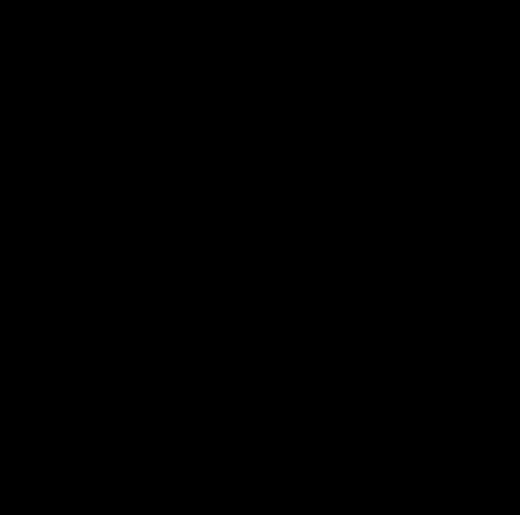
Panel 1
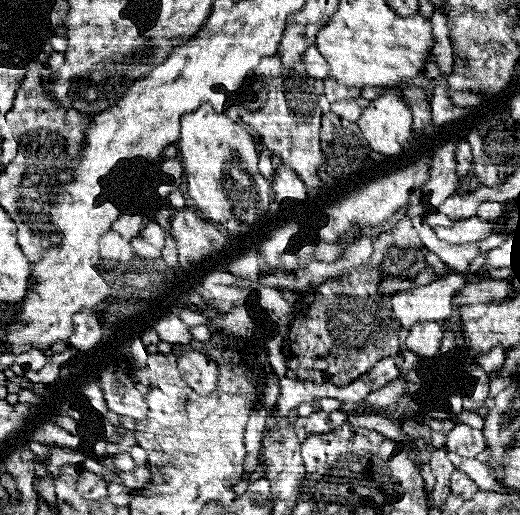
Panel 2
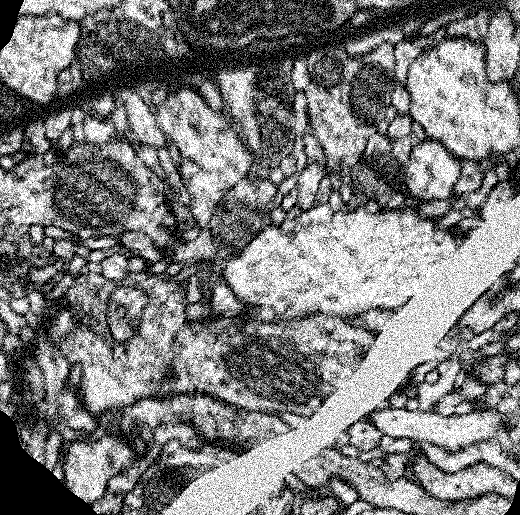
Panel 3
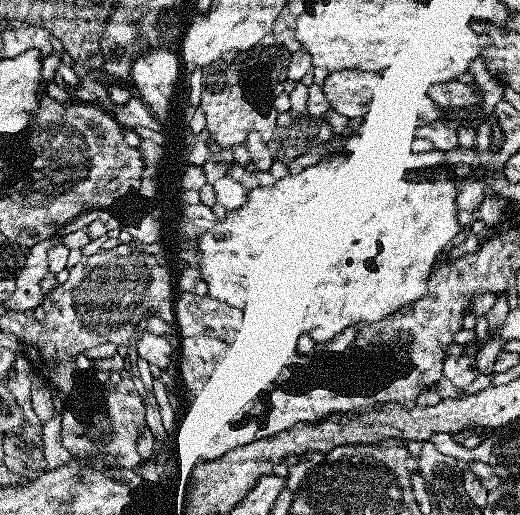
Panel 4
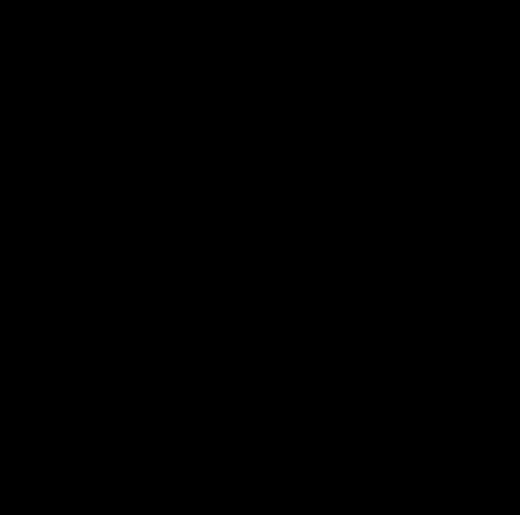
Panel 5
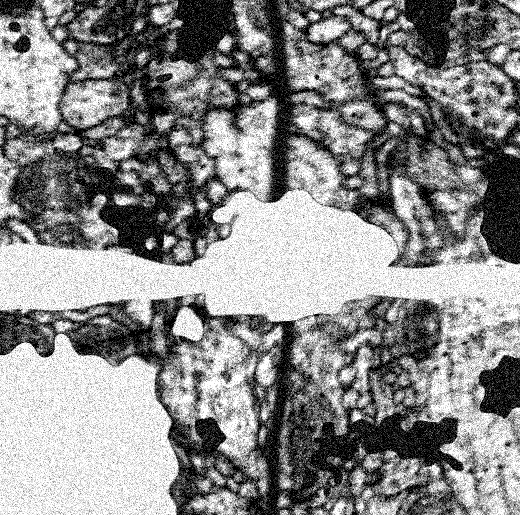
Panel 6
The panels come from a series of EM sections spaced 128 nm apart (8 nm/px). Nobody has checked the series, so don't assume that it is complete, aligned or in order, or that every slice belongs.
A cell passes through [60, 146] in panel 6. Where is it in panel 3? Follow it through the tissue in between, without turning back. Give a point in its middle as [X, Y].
[400, 100]

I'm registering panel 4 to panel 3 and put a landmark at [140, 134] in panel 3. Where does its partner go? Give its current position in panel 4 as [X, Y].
[131, 237]

